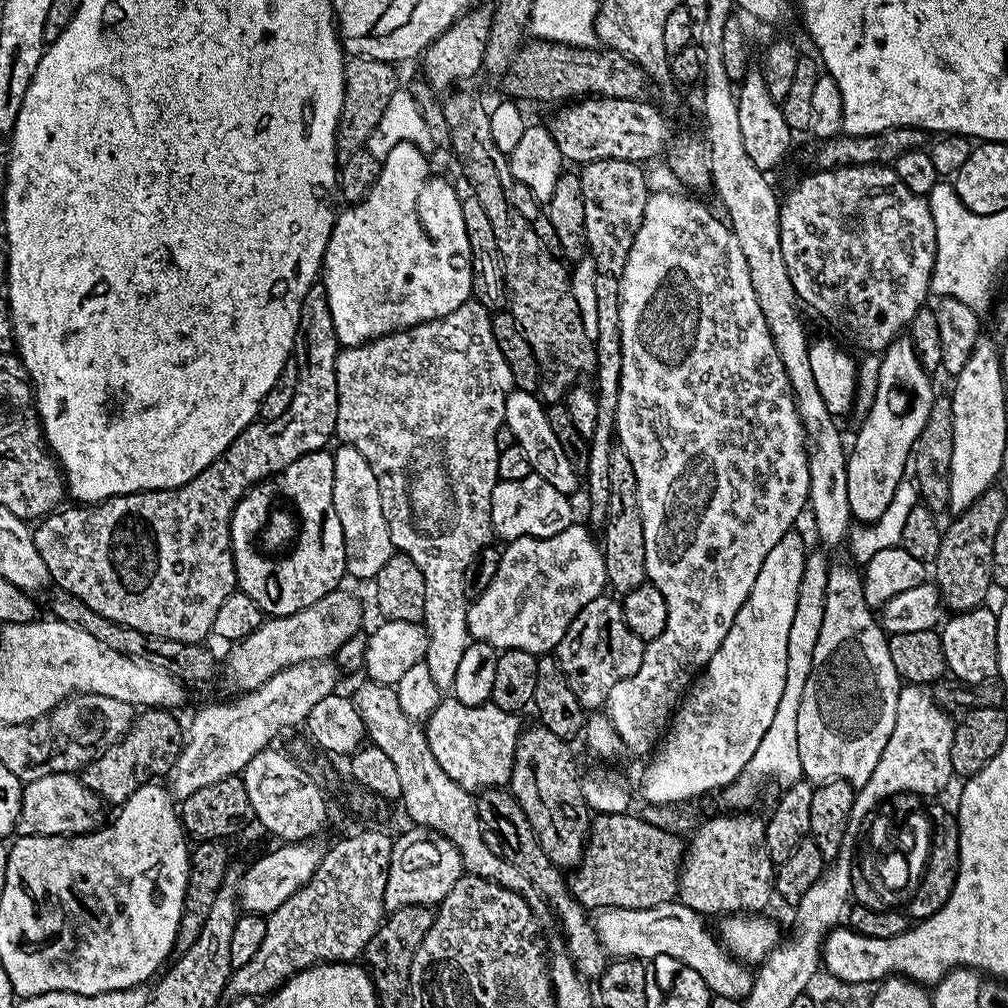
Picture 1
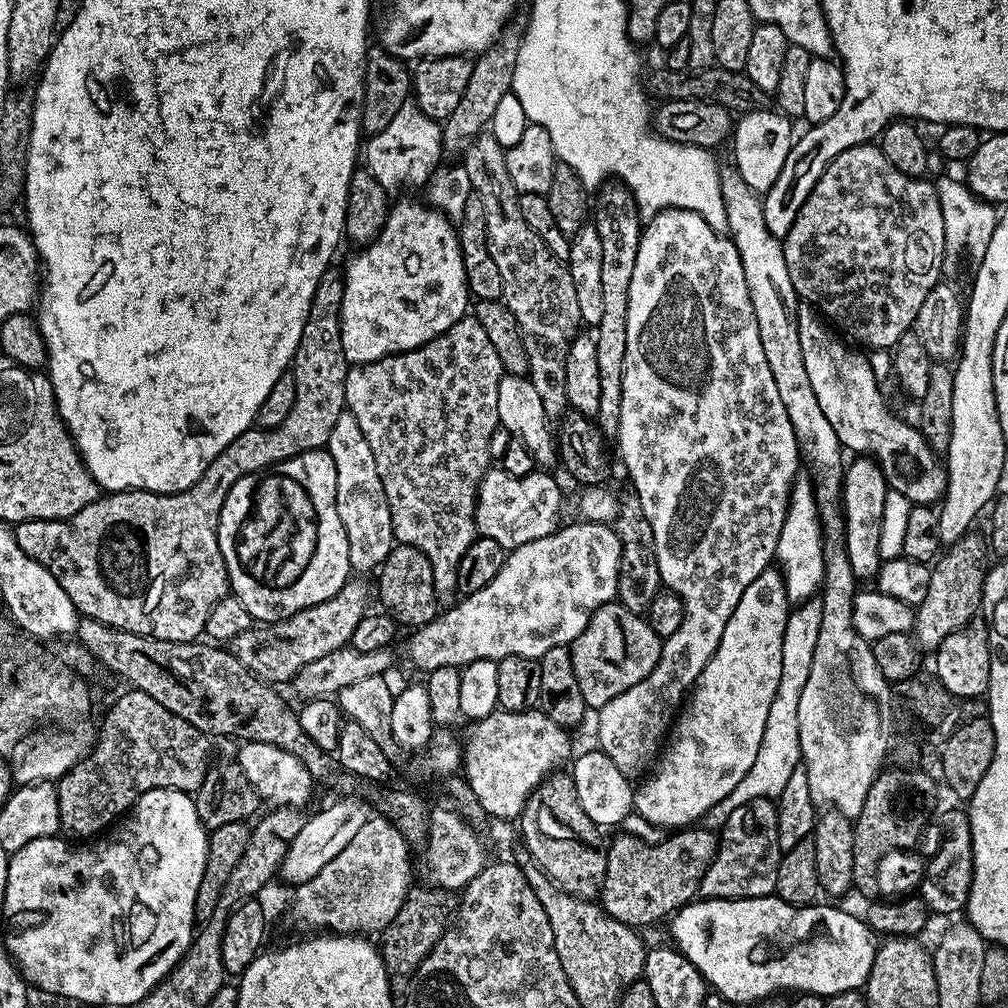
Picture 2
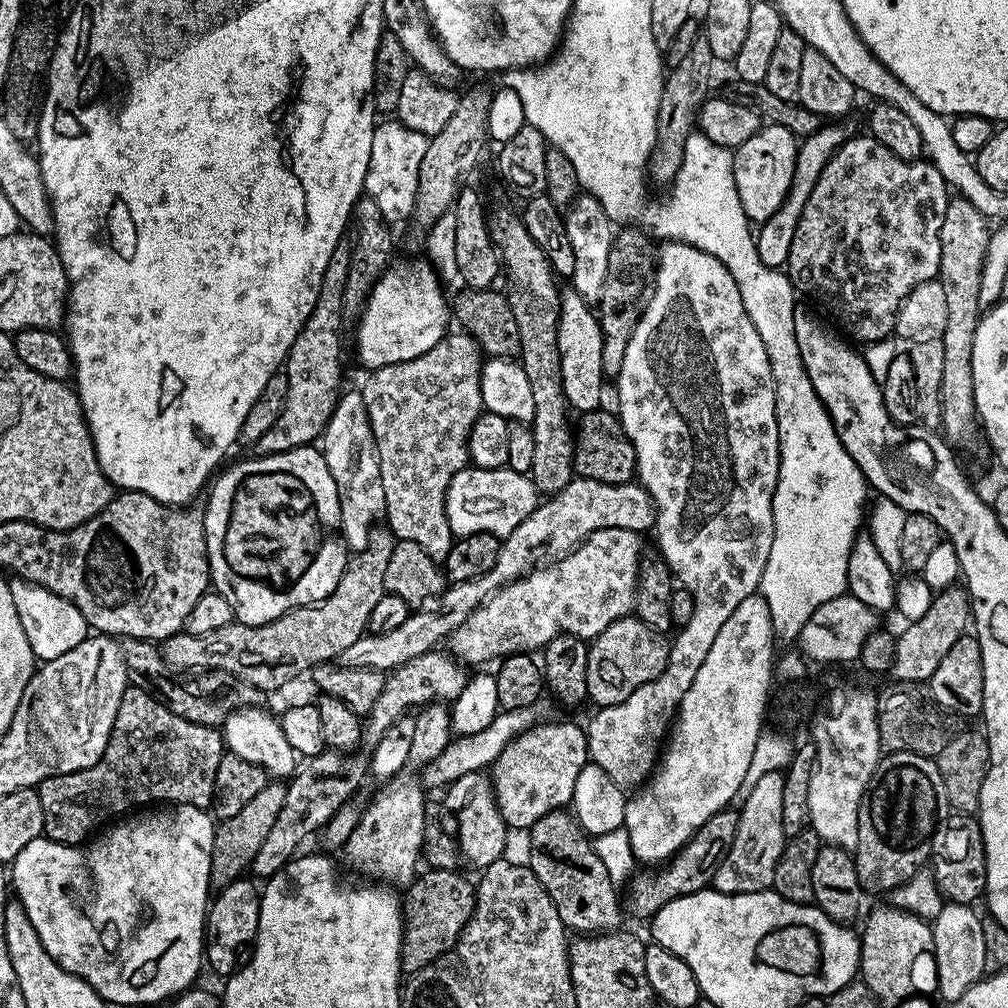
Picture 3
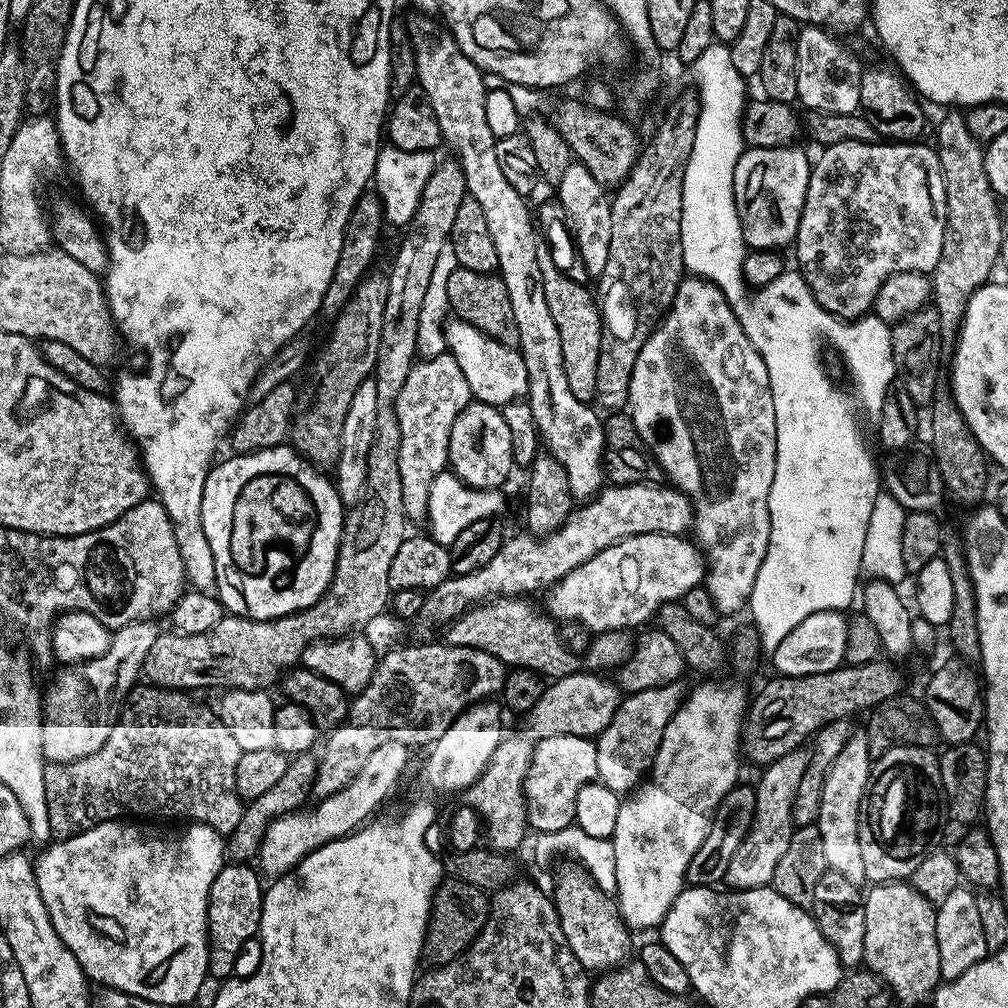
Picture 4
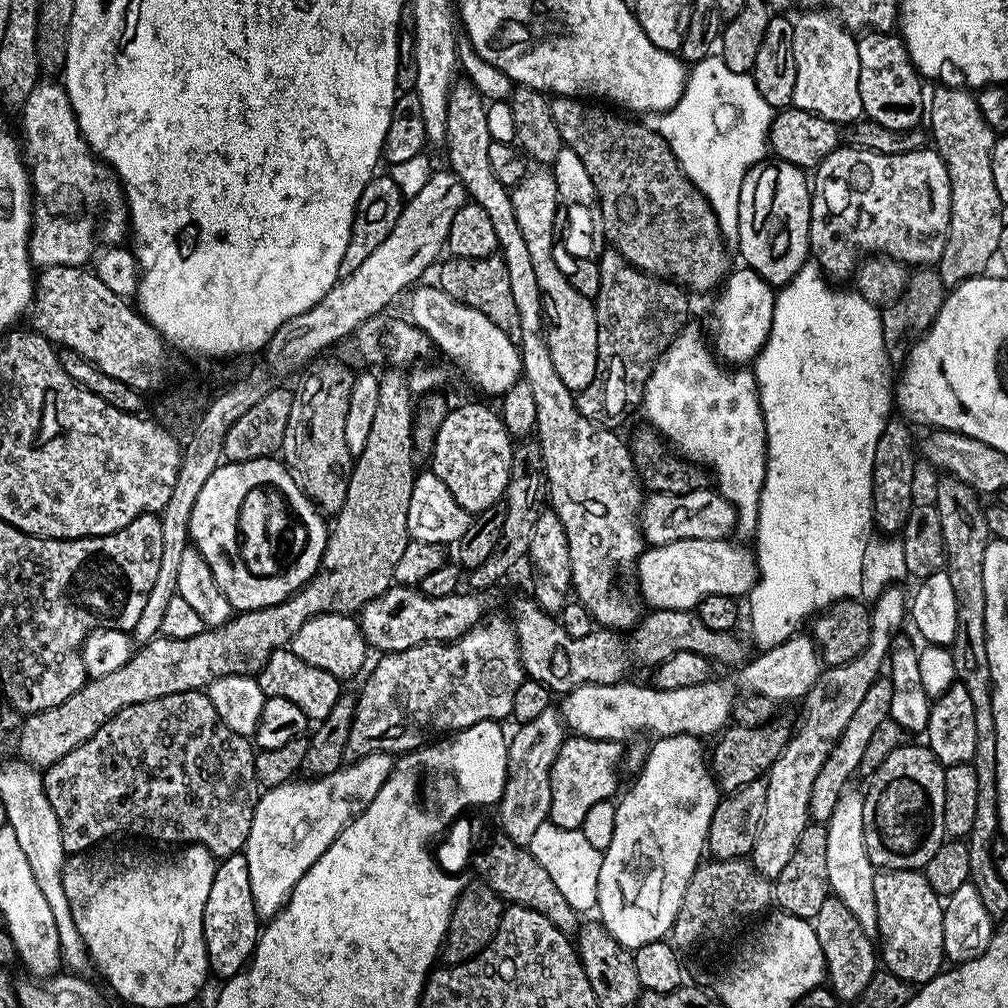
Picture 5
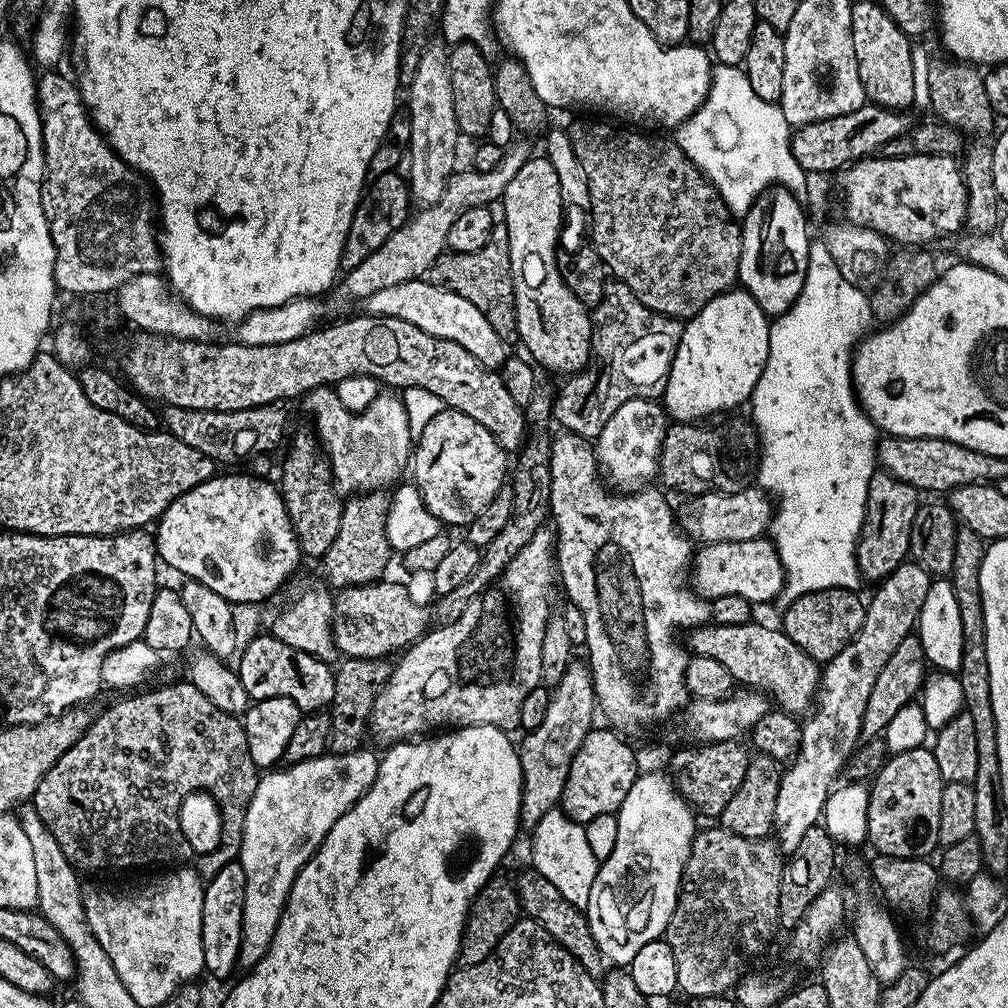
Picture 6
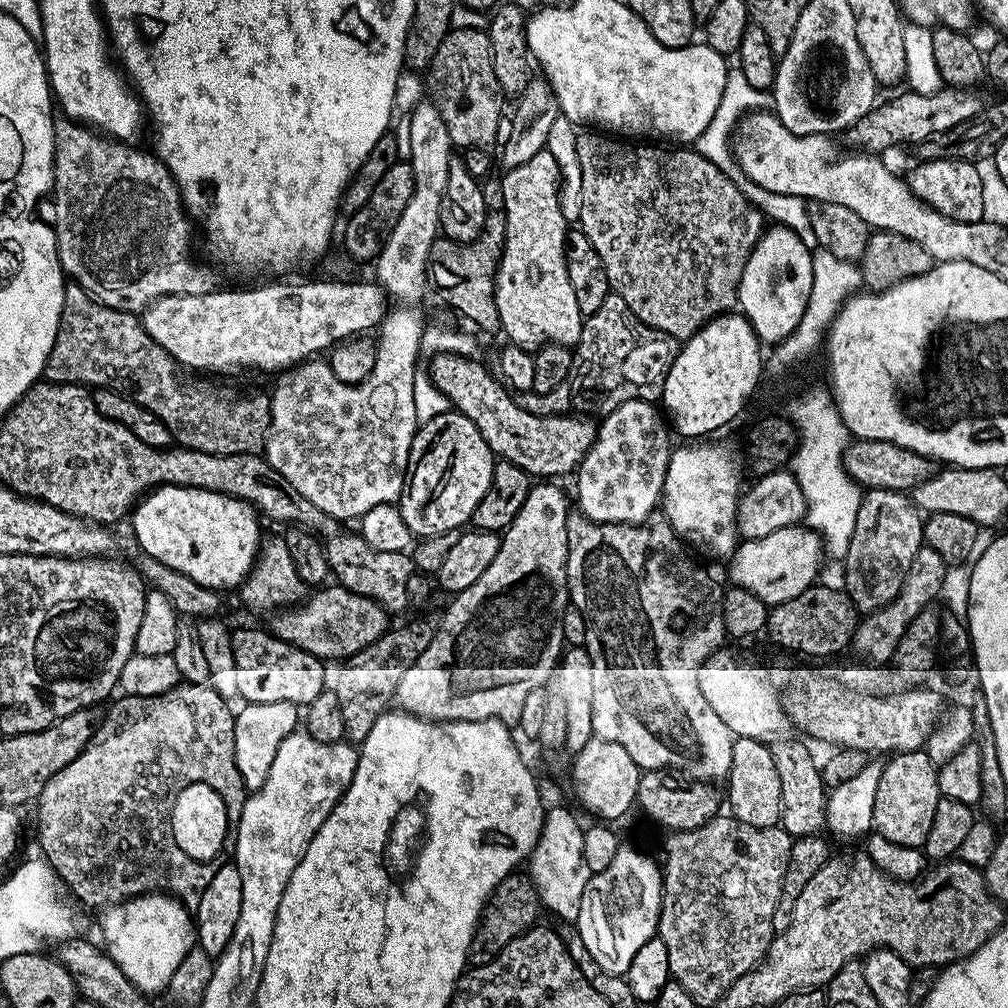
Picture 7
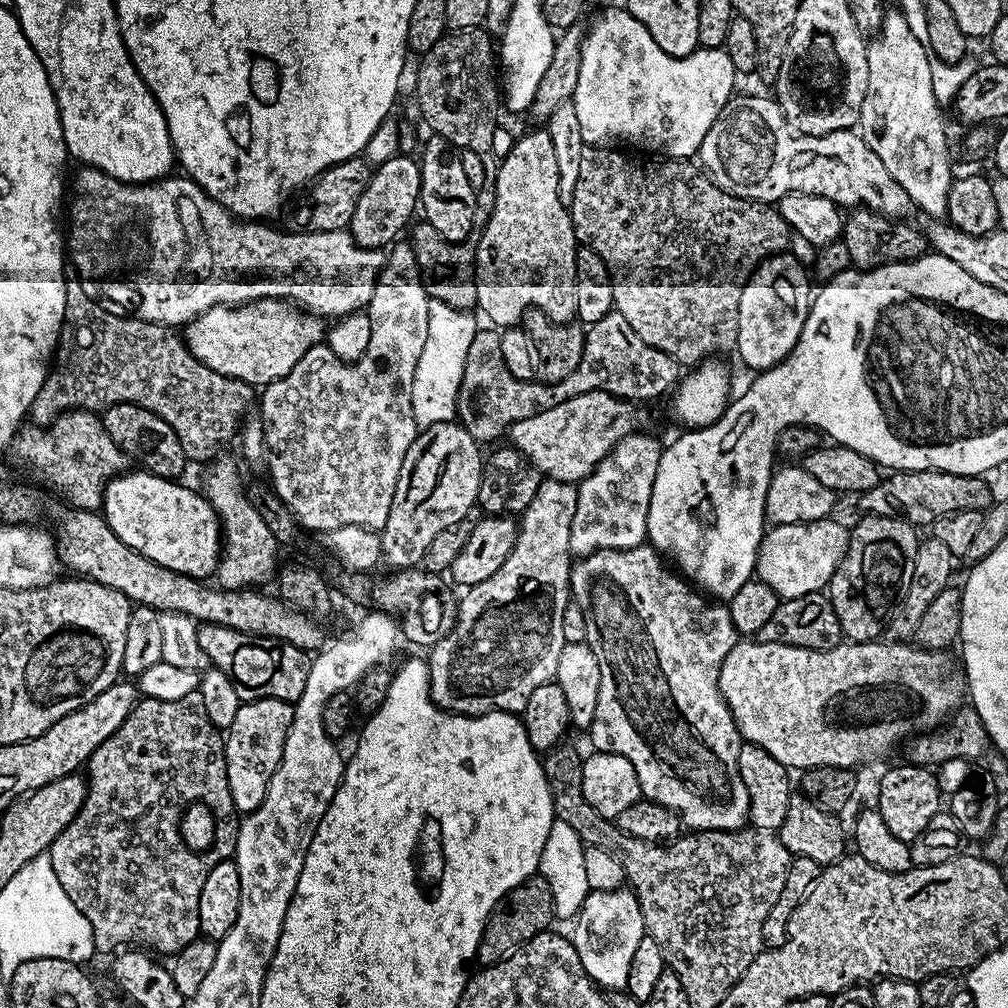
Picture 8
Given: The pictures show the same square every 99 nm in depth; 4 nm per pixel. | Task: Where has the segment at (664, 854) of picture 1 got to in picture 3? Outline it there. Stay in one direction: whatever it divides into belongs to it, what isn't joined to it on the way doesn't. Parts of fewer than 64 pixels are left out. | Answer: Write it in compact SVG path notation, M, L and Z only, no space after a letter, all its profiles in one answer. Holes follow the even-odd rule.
M736 810L715 812L696 831L696 835L687 840L672 855L671 860L655 870L644 870L641 876L638 876L638 874L633 875L630 880L632 893L628 896L629 902L632 903L633 914L651 918L655 916L656 912L667 900L672 900L675 896L685 896L686 894L705 891L714 878L722 858L726 858L726 854L734 842L734 834L738 834L739 817L739 811Z

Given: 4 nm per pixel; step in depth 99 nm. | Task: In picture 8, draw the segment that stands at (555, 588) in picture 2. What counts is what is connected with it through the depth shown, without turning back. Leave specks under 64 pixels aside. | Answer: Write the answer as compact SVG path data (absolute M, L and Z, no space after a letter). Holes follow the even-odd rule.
M836 518L817 520L815 524L777 524L769 527L756 555L755 575L785 600L827 589L834 570L846 554L849 535L849 529L843 528Z

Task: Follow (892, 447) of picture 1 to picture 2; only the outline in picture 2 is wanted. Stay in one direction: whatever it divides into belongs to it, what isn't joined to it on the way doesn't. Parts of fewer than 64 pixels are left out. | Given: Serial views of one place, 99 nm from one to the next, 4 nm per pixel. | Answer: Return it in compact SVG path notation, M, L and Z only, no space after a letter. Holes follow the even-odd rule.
M857 455L856 460L844 469L842 489L842 511L844 513L844 549L850 558L850 570L854 570L857 581L875 581L880 572L882 557L880 539L882 538L882 518L886 510L886 498L890 491L884 471L875 460Z

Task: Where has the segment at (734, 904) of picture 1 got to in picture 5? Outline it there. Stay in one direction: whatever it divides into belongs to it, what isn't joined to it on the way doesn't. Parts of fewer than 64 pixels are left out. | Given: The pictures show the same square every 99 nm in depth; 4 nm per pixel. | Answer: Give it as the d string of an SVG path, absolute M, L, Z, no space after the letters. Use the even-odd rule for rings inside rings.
M900 586L887 588L871 605L872 629L866 650L850 662L834 664L821 671L802 701L805 712L800 729L797 732L795 729L789 735L788 745L766 773L766 814L750 853L750 863L767 880L774 882L778 874L782 874L786 862L790 862L790 854L794 854L794 846L798 846L798 837L810 822L808 807L814 778L818 770L822 770L822 762L826 762L830 750L834 750L842 730L846 730L850 718L854 718L854 710L858 710L866 690L870 690L870 686L878 679L879 672L876 671L885 667L892 650L892 638L899 629L896 627L906 620L906 596L904 600L902 589Z

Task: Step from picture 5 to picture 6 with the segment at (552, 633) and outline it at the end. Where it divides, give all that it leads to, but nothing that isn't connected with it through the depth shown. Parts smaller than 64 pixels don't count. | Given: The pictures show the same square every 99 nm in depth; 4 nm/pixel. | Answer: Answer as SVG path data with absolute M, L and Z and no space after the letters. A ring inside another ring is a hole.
M711 622L701 624L687 633L686 644L692 656L722 662L737 685L759 690L771 699L773 696L777 700L775 703L785 712L807 713L813 707L816 689L820 687L821 665L794 646L794 642L790 642L788 635L779 627L756 623L742 626L722 626Z

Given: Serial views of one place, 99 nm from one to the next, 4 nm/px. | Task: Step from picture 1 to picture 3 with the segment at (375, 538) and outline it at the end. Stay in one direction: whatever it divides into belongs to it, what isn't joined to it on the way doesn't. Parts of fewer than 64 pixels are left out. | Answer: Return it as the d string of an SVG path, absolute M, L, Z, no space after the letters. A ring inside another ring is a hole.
M345 391L336 404L330 422L324 427L322 451L326 466L336 483L340 503L340 535L349 553L363 550L373 528L384 516L384 491L380 463L376 457L376 446L372 442L372 427L363 391Z

